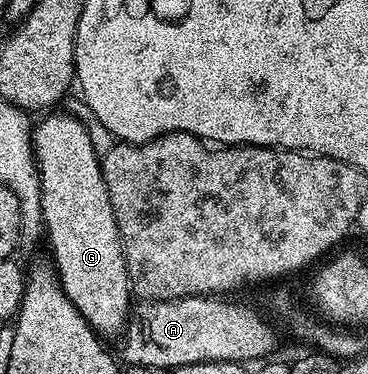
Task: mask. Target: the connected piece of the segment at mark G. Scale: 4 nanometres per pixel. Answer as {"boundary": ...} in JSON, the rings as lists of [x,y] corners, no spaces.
{"boundary":[[[52,111],[45,121],[35,122],[32,131],[32,146],[35,149],[37,171],[40,172],[42,195],[42,215],[46,245],[52,248],[51,260],[54,262],[60,285],[66,291],[70,303],[88,320],[88,325],[97,335],[112,337],[123,330],[129,316],[130,282],[124,258],[124,244],[114,219],[114,207],[110,207],[110,195],[106,191],[104,176],[100,170],[101,158],[90,143],[88,127],[67,111]]]}

